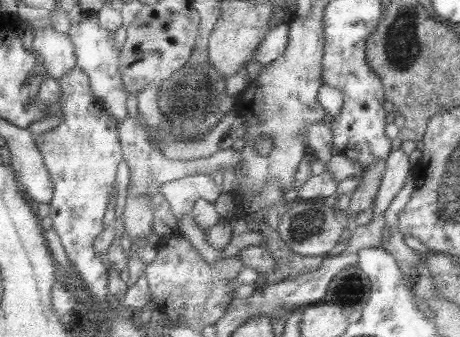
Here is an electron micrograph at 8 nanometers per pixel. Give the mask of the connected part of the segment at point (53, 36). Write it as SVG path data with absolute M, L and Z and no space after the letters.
M52 27L37 29L31 49L41 57L42 69L53 79L61 79L77 66L76 47L69 36Z

